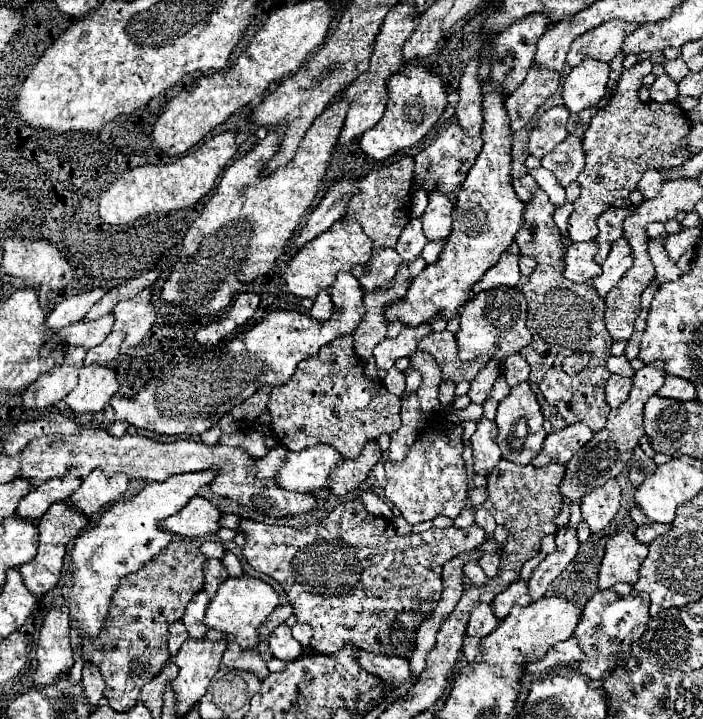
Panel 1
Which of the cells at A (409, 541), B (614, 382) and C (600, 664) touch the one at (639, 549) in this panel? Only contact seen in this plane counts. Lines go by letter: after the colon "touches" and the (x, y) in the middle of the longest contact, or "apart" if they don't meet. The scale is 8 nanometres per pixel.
A: apart
B: apart
C: touches (615, 585)

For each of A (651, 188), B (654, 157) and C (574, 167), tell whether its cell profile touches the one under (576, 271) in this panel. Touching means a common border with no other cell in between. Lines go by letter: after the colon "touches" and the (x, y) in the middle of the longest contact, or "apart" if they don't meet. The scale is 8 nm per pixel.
A: apart
B: touches (582, 241)
C: apart

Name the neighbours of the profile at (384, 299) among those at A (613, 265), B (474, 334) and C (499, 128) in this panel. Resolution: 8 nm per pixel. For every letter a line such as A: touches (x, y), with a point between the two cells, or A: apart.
A: apart
B: apart
C: touches (394, 303)

